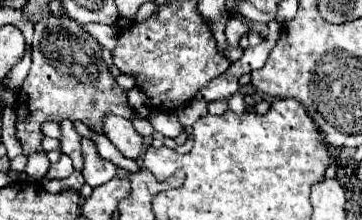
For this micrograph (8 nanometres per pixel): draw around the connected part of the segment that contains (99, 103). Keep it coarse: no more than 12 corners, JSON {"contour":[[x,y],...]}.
{"contour":[[36,24],[16,106],[26,156],[40,124],[132,116],[100,44],[76,24]]}

